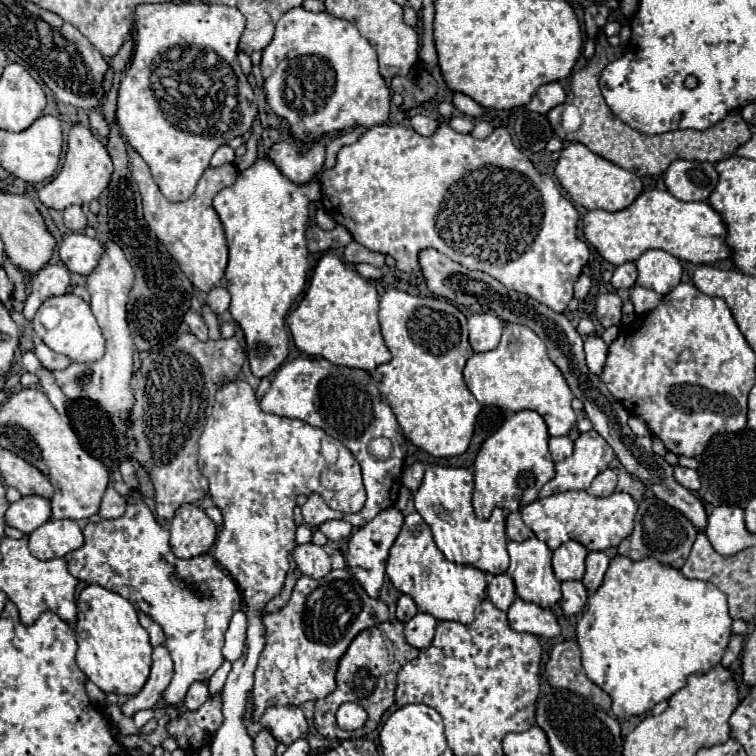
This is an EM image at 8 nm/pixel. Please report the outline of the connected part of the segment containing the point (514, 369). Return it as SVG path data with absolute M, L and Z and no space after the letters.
M506 324L498 348L470 356L464 366L464 380L474 398L484 406L496 406L506 412L538 412L546 420L550 436L566 436L576 422L570 406L574 396L558 366L548 358L544 342L528 326Z

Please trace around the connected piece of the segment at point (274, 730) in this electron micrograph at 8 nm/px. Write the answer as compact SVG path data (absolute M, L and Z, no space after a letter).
M248 692L246 700L246 712L244 712L244 724L248 734L254 738L260 730L268 728L270 734L284 746L290 746L294 740L300 740L308 732L308 720L300 706L270 706L262 714L260 720L252 720L252 692Z

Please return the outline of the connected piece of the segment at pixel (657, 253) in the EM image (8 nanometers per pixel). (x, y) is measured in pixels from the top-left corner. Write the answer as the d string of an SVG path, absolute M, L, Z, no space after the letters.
M648 250L634 264L638 268L636 284L652 288L658 294L670 292L682 280L680 260L664 250Z

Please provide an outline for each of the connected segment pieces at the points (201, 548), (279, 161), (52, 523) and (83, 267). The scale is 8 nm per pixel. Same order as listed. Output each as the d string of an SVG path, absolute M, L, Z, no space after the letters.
M184 504L170 522L170 548L178 558L194 558L210 550L216 540L216 524L196 504Z
M276 142L268 150L268 158L276 168L296 184L304 184L324 166L324 146L314 142L308 152L296 152L288 142Z
M48 520L28 536L28 542L38 560L52 560L82 548L84 536L74 520Z
M74 232L62 240L58 252L70 272L86 276L98 264L102 256L102 244L84 232Z

